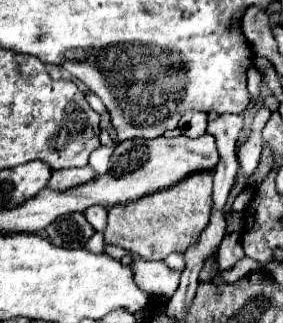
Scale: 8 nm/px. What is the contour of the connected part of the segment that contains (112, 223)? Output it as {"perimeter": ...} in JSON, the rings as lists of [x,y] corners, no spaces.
{"perimeter":[[[212,172],[192,174],[192,178],[184,178],[172,190],[160,190],[136,202],[112,206],[108,210],[104,242],[138,254],[144,260],[164,260],[168,254],[184,252],[200,240],[202,230],[210,222],[212,204]]]}

